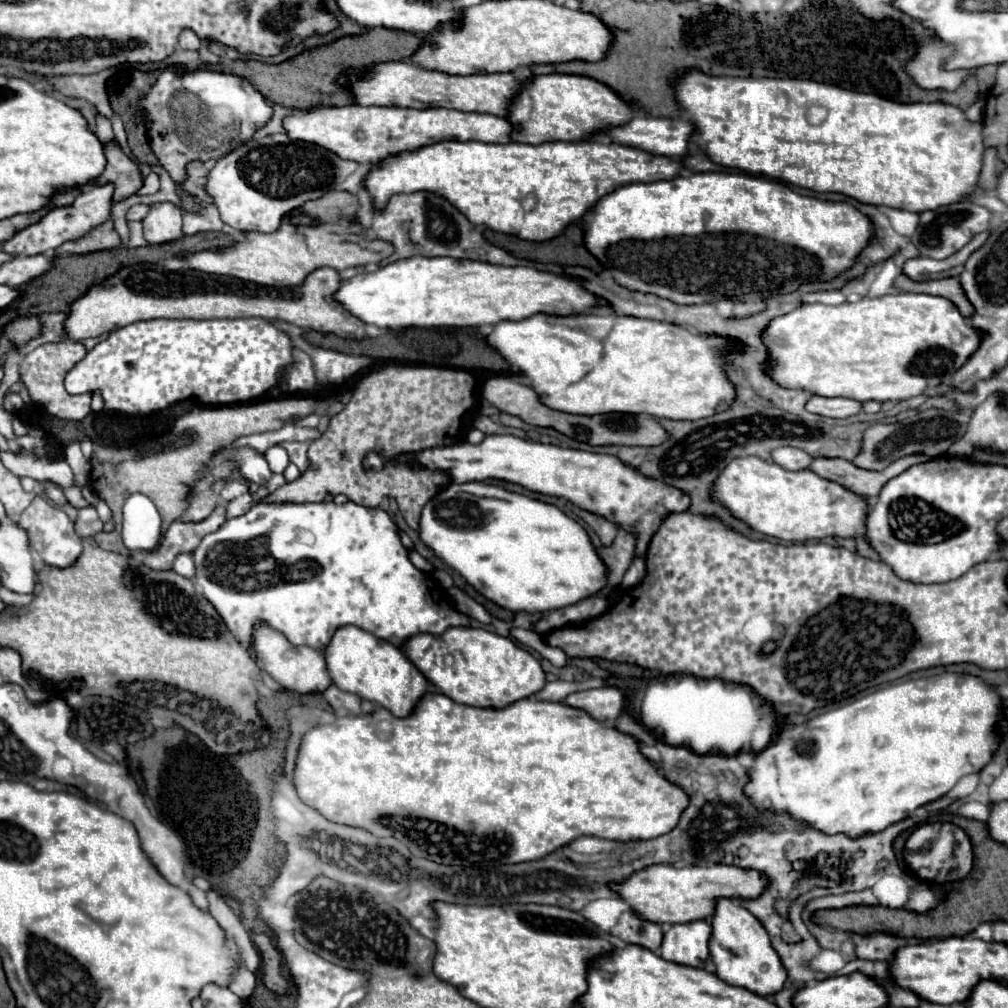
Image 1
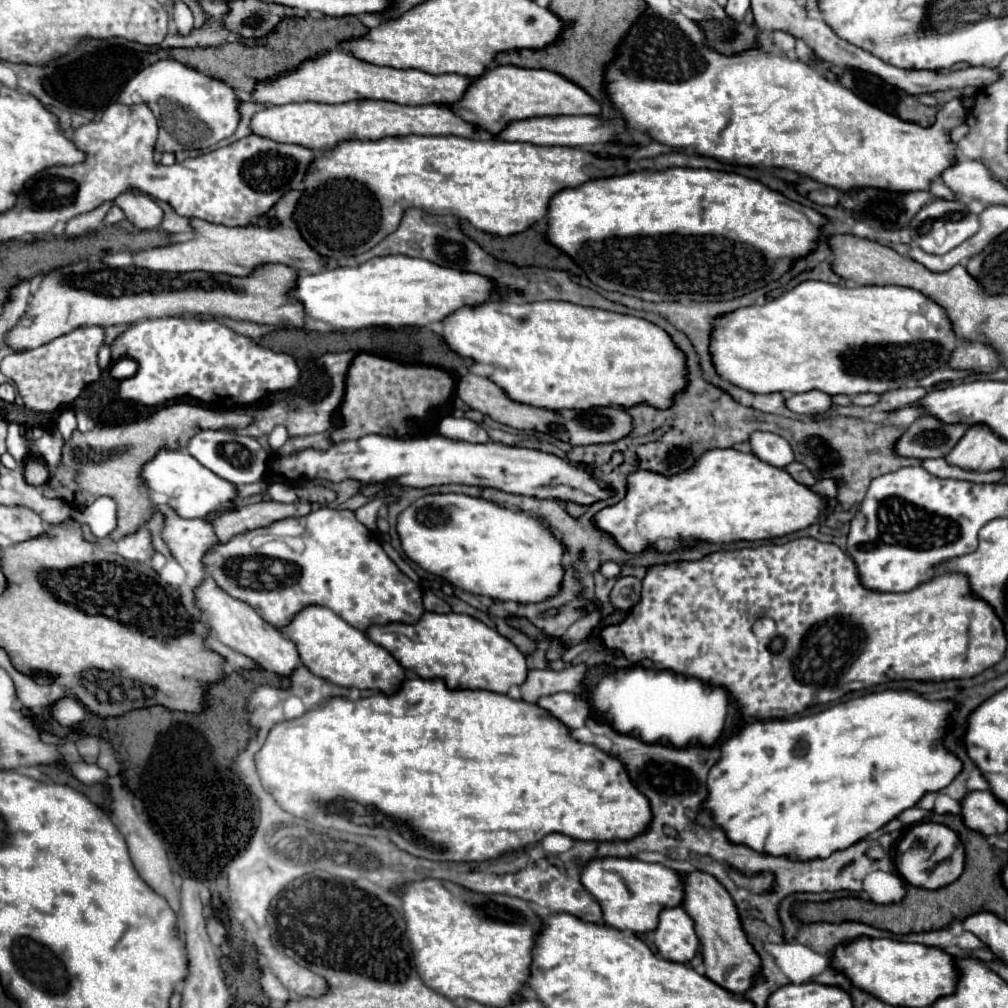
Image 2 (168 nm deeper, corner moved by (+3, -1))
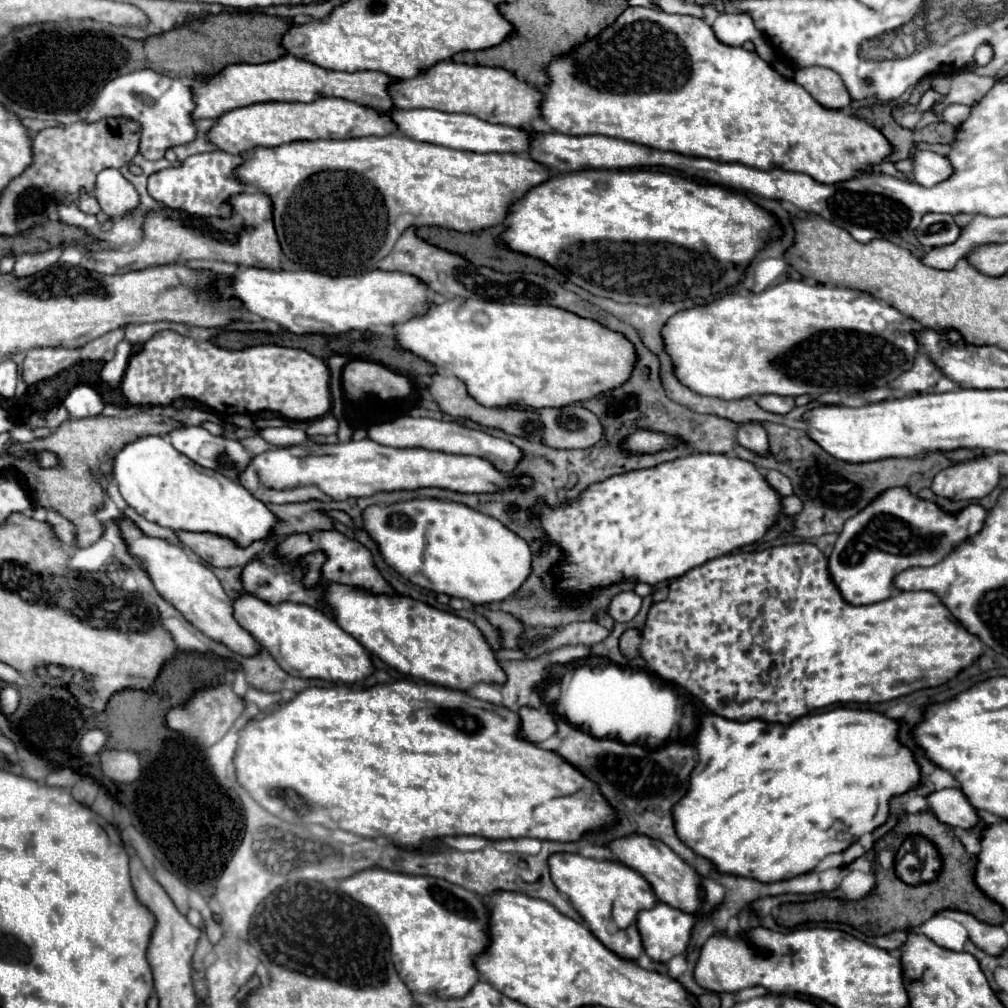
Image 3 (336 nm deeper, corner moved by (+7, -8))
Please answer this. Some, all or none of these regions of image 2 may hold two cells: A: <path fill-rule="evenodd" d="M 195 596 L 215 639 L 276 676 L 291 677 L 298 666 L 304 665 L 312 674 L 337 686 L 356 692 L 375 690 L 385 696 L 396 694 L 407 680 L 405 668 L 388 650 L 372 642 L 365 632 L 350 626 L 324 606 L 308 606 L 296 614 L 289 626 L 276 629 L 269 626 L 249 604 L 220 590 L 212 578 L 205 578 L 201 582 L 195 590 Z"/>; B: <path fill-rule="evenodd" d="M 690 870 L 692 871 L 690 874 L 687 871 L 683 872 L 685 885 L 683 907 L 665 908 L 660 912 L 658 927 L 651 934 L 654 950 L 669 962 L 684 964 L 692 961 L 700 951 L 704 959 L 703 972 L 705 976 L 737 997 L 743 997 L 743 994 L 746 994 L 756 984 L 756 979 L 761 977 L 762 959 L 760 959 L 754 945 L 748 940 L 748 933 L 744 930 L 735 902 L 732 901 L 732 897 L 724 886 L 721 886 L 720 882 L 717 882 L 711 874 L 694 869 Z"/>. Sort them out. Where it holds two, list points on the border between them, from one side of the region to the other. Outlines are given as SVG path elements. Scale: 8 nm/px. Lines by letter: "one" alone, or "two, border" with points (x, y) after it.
A: two, border (279, 631), (295, 644), (302, 664)
B: two, border (682, 908), (693, 919), (700, 950)

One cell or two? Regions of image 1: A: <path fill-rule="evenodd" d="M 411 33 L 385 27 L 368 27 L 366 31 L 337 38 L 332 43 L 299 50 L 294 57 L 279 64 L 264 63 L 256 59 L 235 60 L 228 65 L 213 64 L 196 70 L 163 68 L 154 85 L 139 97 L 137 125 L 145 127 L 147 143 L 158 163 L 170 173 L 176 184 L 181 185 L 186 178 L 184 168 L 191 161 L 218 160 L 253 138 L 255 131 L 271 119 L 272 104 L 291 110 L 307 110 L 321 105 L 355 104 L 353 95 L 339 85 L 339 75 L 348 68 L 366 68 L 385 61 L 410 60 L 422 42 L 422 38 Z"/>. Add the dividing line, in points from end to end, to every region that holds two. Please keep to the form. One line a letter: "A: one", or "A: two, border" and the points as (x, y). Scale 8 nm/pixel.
A: two, border (208, 68), (237, 74), (246, 78), (271, 104)

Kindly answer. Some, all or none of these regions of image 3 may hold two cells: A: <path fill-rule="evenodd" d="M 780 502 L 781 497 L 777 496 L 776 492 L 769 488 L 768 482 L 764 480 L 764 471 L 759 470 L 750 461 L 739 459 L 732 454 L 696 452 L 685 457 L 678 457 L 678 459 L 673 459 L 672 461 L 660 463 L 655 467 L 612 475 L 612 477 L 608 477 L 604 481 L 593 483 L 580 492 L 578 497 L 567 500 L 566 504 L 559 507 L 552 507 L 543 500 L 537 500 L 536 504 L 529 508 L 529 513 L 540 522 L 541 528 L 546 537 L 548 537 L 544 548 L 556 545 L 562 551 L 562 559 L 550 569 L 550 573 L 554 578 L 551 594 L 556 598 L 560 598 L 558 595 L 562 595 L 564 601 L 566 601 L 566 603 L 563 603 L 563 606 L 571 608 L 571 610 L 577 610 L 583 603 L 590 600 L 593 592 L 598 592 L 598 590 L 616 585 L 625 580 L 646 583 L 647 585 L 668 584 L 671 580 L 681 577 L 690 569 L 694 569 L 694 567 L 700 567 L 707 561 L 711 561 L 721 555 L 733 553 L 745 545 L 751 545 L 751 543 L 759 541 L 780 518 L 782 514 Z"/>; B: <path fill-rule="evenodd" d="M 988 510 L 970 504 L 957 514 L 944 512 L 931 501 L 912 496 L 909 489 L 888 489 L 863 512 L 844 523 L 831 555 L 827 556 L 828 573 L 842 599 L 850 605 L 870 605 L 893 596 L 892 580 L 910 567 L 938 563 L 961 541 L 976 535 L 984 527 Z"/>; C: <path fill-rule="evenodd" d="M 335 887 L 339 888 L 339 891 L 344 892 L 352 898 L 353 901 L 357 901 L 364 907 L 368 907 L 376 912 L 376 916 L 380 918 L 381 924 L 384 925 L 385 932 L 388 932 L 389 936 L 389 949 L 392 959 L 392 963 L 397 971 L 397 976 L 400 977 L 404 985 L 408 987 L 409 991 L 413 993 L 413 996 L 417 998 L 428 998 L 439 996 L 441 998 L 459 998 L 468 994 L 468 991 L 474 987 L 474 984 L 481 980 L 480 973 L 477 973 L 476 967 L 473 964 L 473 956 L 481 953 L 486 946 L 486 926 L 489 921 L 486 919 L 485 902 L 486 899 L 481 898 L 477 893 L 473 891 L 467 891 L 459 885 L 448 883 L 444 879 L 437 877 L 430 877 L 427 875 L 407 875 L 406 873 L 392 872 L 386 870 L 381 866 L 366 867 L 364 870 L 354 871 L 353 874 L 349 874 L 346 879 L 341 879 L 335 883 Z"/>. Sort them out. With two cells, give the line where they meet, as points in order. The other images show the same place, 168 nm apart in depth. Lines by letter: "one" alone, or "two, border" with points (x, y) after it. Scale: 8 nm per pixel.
A: one
B: one
C: one

